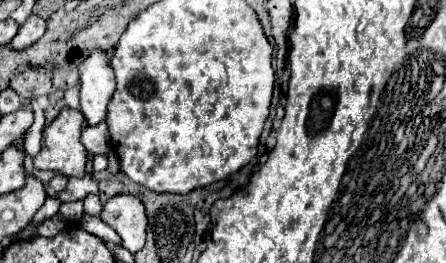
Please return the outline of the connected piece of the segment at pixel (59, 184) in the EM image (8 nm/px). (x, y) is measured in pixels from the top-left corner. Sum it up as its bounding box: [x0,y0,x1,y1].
[46,174,68,196]

